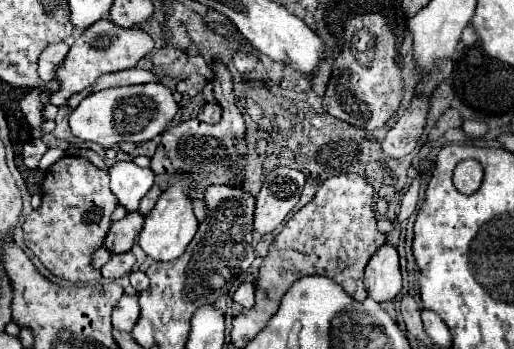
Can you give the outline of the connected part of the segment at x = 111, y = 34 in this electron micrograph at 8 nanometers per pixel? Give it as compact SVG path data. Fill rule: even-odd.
M110 20L96 22L96 26L90 26L88 30L82 32L82 36L72 44L64 62L58 66L56 80L60 86L58 86L58 90L54 90L50 94L50 102L54 106L68 106L70 96L88 88L98 76L108 74L108 72L134 68L138 64L138 60L144 58L152 50L152 46L154 46L152 38L138 28L120 30L120 26L112 24Z

